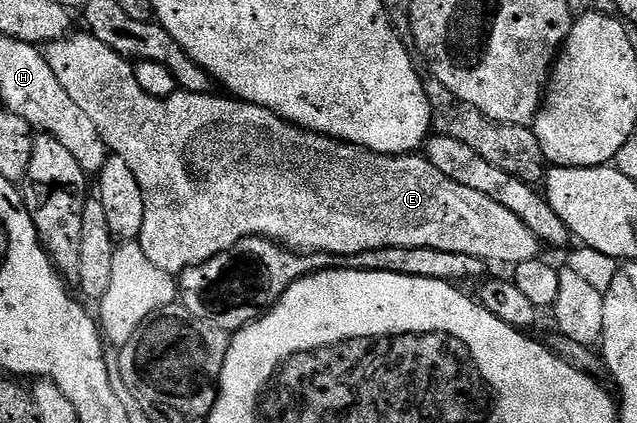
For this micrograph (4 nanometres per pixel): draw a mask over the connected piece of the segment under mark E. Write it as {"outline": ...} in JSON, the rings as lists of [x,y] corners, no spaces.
{"outline":[[[71,34],[62,40],[57,40],[45,45],[44,55],[48,66],[52,66],[52,74],[60,78],[60,86],[68,90],[68,98],[92,118],[100,138],[104,138],[107,149],[113,155],[124,158],[124,162],[132,170],[136,182],[140,182],[140,190],[144,194],[144,226],[140,226],[140,234],[137,238],[139,244],[148,254],[151,262],[156,262],[160,270],[171,274],[180,274],[200,262],[208,262],[221,252],[227,252],[236,242],[240,242],[249,236],[262,236],[266,240],[272,240],[275,244],[281,244],[283,248],[291,252],[313,254],[327,252],[329,256],[355,256],[381,248],[431,248],[432,250],[448,250],[452,254],[468,254],[487,262],[495,260],[498,264],[513,266],[523,264],[529,260],[539,259],[540,242],[516,214],[510,210],[504,210],[500,202],[492,202],[492,198],[484,198],[476,190],[468,190],[468,186],[460,186],[460,182],[452,182],[452,178],[444,178],[432,162],[428,162],[425,155],[407,154],[404,156],[385,156],[369,152],[367,148],[361,148],[355,144],[346,144],[342,140],[333,140],[331,136],[321,136],[319,132],[308,132],[297,124],[290,124],[281,120],[272,110],[261,108],[258,104],[245,104],[243,100],[231,98],[229,95],[214,96],[215,94],[192,94],[181,90],[173,92],[168,98],[152,98],[152,94],[144,94],[140,90],[140,82],[136,82],[134,64],[126,60],[116,50],[111,50],[100,42],[100,38],[89,34]]]}

